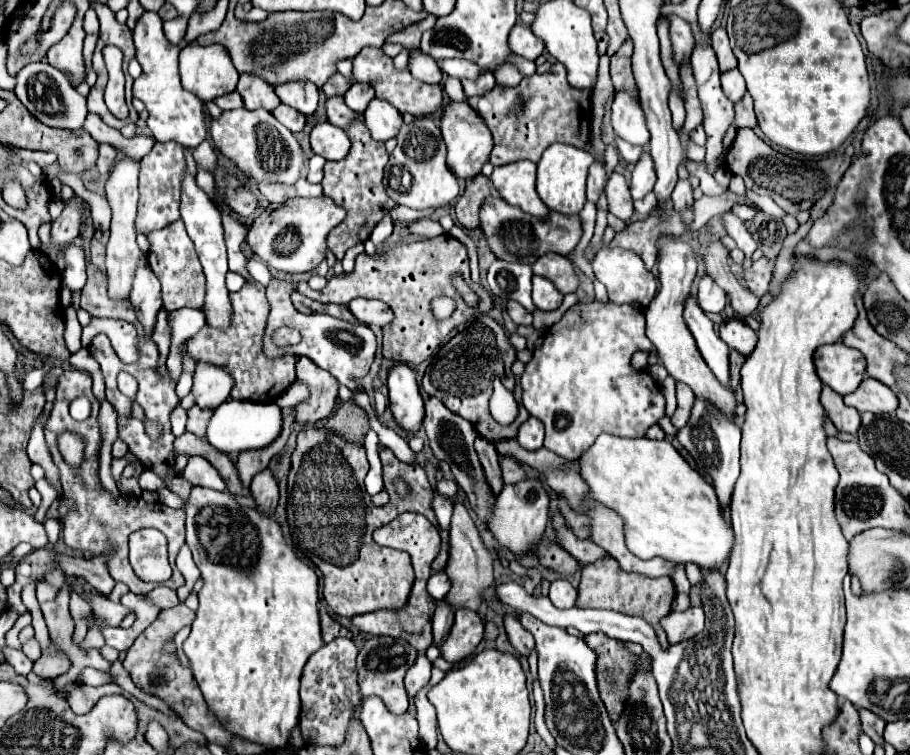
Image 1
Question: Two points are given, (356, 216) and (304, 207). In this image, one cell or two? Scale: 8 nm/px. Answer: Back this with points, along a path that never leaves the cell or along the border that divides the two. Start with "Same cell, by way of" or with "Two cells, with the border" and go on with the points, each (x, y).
Two cells, with the border (323, 195), (334, 200), (335, 204), (341, 206), (346, 212), (345, 219), (340, 224), (337, 224), (327, 236), (328, 249)

